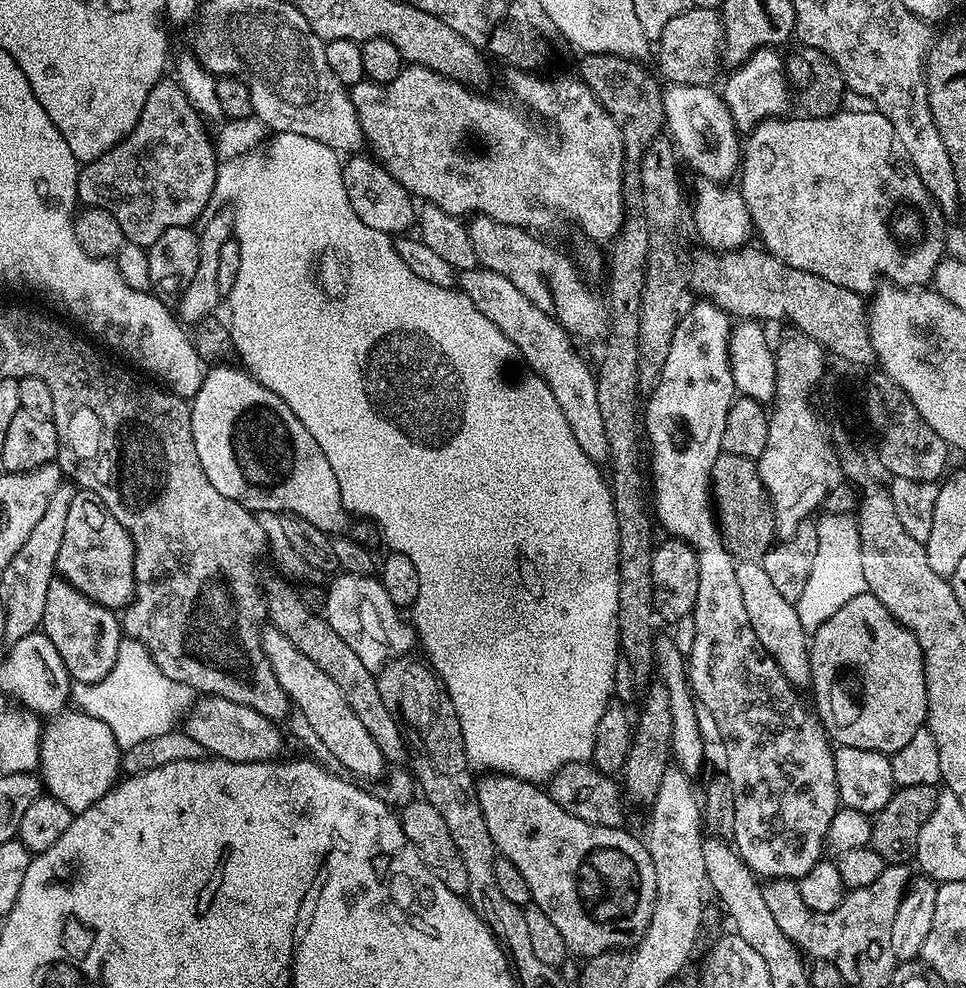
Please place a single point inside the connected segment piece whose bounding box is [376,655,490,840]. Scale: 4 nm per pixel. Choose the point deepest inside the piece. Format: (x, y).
(414, 694)

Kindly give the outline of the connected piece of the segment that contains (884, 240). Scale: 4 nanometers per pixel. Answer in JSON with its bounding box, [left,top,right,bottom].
[738,110,946,294]

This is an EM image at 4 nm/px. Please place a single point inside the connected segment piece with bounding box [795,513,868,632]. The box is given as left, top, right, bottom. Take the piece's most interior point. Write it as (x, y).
(836, 577)

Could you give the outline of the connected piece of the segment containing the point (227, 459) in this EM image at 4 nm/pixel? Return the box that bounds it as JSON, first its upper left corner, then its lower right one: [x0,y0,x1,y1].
[190,364,354,533]

